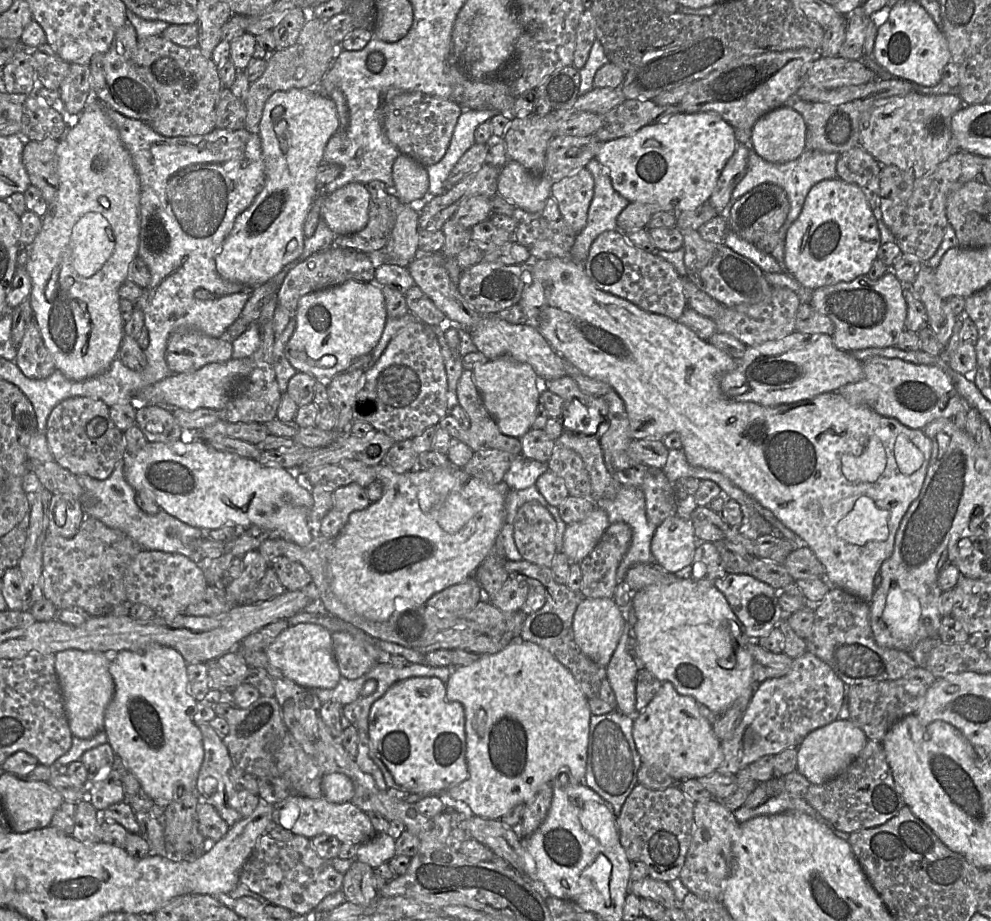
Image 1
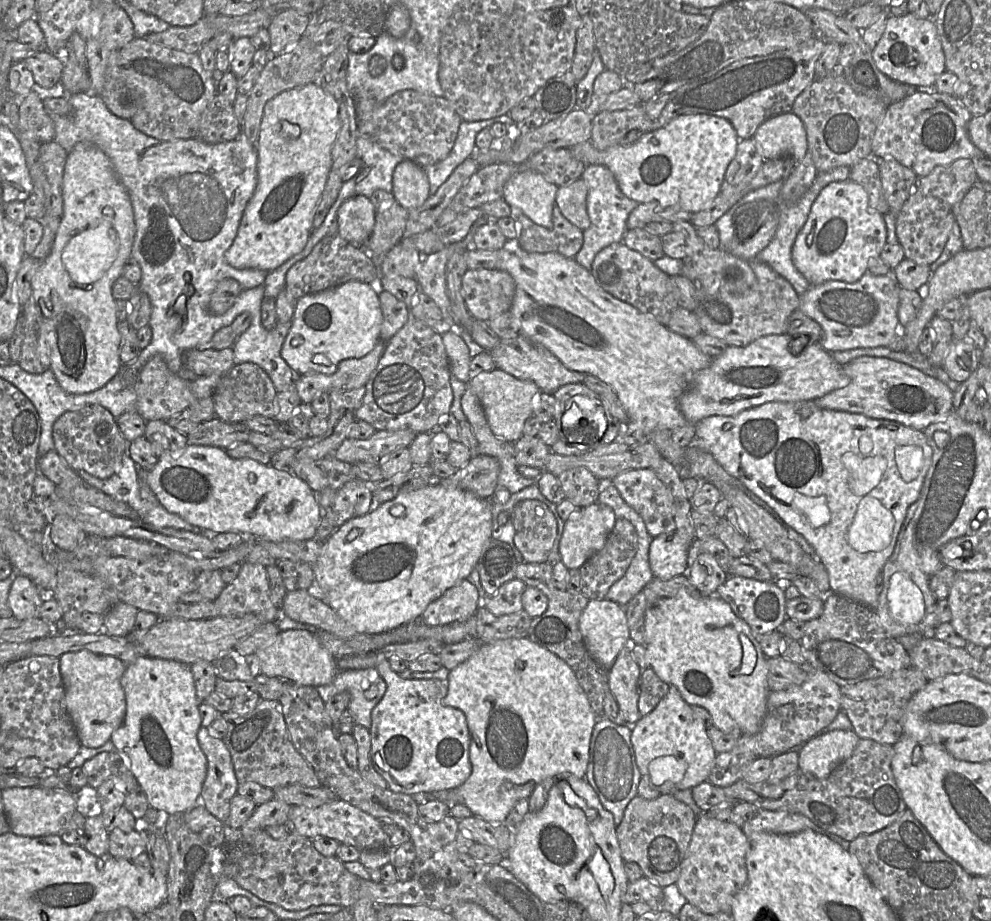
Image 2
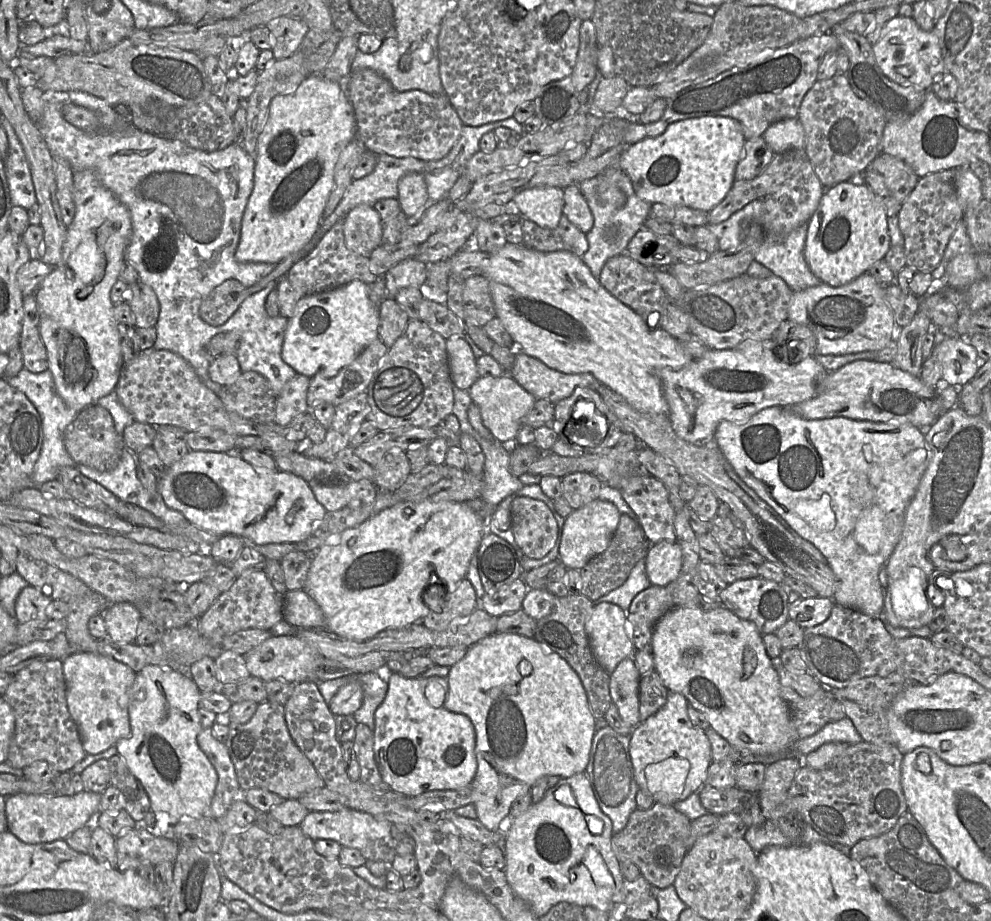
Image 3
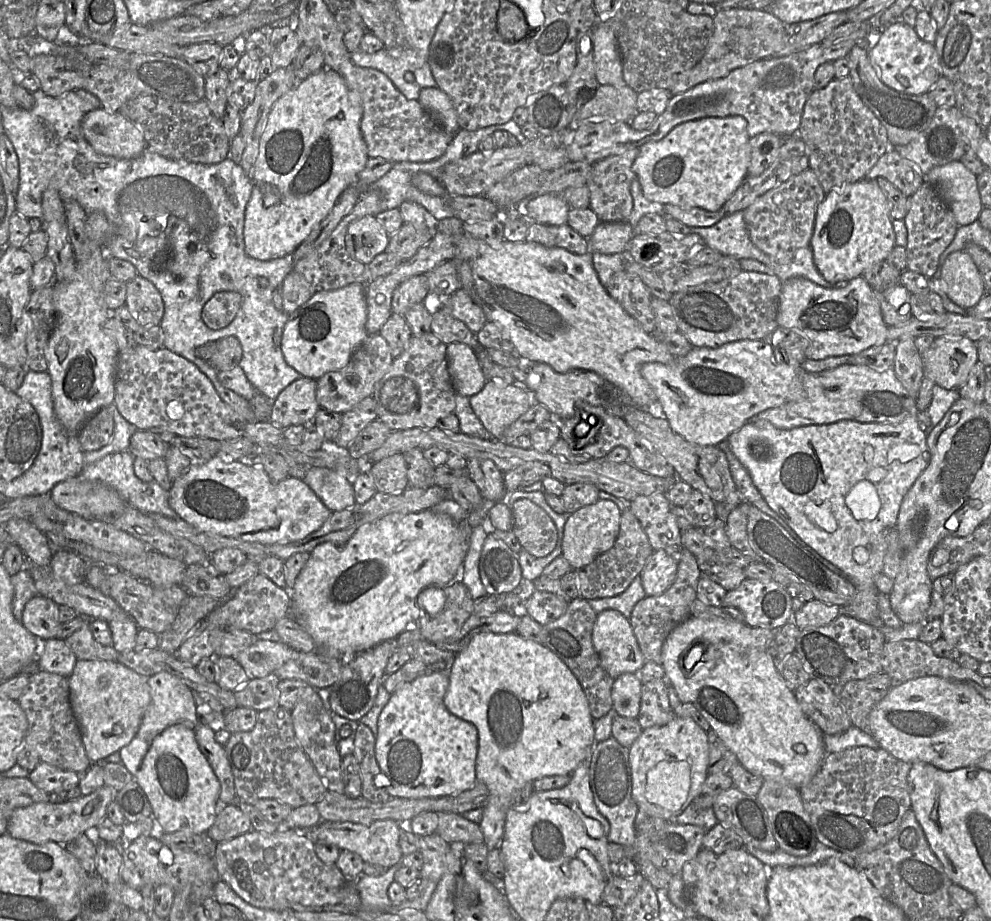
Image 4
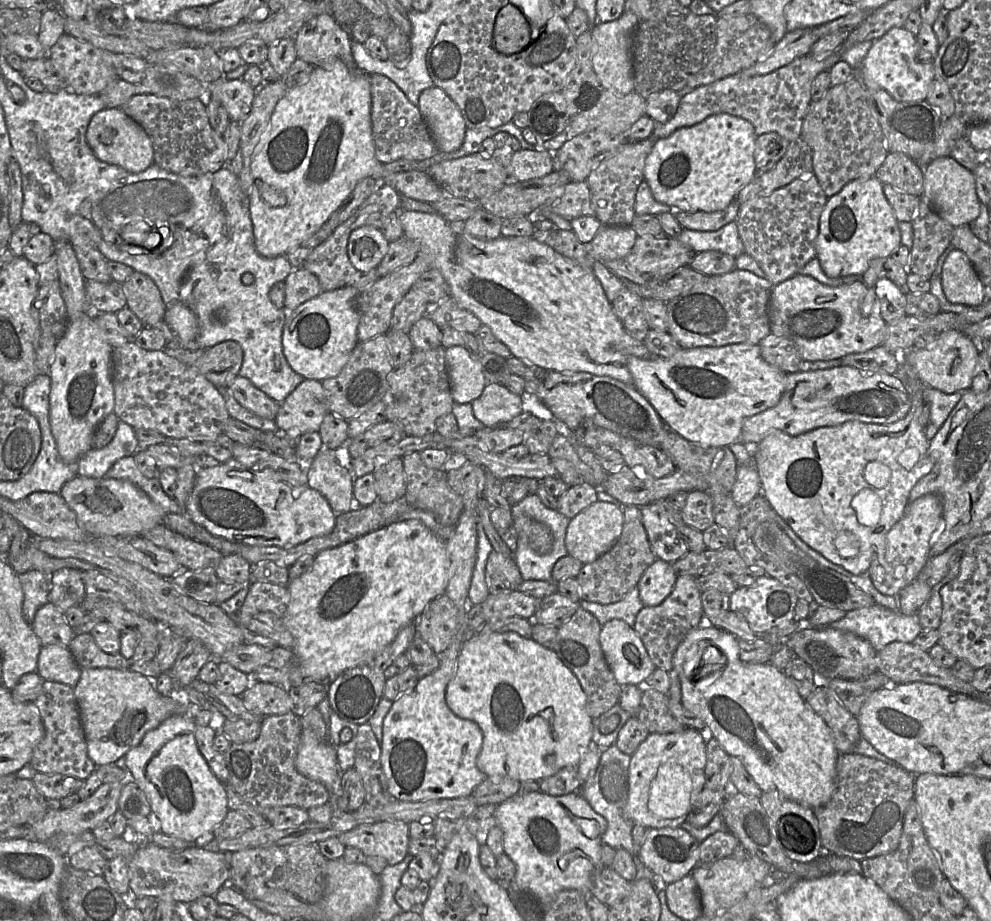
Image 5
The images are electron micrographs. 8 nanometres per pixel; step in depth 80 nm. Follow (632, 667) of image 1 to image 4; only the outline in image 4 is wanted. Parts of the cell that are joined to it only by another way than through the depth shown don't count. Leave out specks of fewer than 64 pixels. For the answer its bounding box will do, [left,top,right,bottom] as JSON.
[611,673,642,719]

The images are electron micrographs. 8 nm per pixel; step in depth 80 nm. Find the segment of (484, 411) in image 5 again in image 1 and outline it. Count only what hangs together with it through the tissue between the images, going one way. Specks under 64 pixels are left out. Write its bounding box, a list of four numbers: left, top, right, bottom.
[473,356,544,437]

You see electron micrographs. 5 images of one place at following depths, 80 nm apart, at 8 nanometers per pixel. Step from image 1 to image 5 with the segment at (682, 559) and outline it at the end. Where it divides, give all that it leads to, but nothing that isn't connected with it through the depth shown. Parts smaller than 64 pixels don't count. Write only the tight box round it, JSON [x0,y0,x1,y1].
[637,558,677,606]

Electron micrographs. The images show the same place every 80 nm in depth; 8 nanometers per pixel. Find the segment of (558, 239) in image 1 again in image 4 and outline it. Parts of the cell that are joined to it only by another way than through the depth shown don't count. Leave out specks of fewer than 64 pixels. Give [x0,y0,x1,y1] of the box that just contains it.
[525,222,589,255]

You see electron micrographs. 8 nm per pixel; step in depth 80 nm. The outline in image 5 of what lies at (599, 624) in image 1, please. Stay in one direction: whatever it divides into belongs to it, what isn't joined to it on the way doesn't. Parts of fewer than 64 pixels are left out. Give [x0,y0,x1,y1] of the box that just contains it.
[600,619,657,686]

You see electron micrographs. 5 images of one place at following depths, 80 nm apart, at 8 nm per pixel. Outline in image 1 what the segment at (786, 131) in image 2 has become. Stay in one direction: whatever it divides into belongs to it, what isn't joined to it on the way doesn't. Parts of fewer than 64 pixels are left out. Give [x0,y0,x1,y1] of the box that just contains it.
[751,106,807,163]

